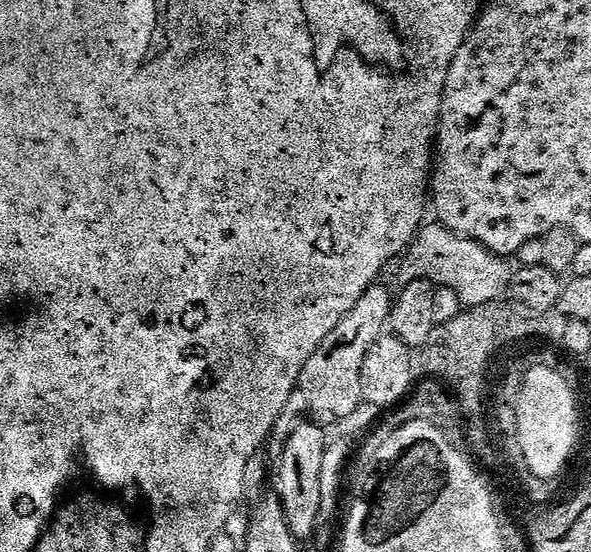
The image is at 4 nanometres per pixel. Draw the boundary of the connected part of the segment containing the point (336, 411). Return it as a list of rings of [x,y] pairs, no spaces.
[[[383,282],[373,283],[365,295],[358,297],[354,309],[342,317],[342,321],[318,345],[318,349],[306,361],[302,373],[292,391],[290,401],[286,401],[282,418],[276,423],[276,431],[282,433],[295,419],[303,415],[313,415],[316,419],[333,419],[339,421],[354,413],[361,405],[364,394],[362,393],[362,373],[366,365],[366,357],[378,340],[385,334],[392,317],[394,295],[383,287]]]

